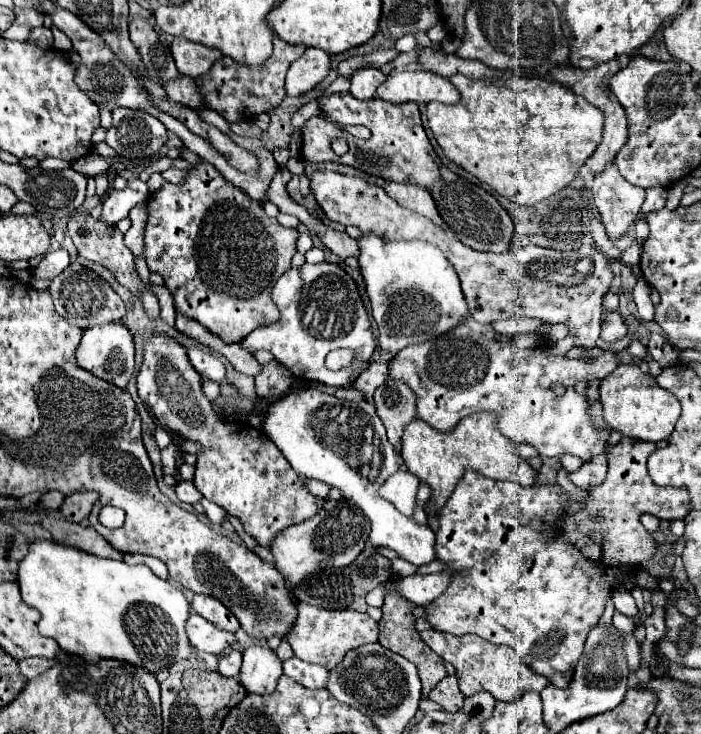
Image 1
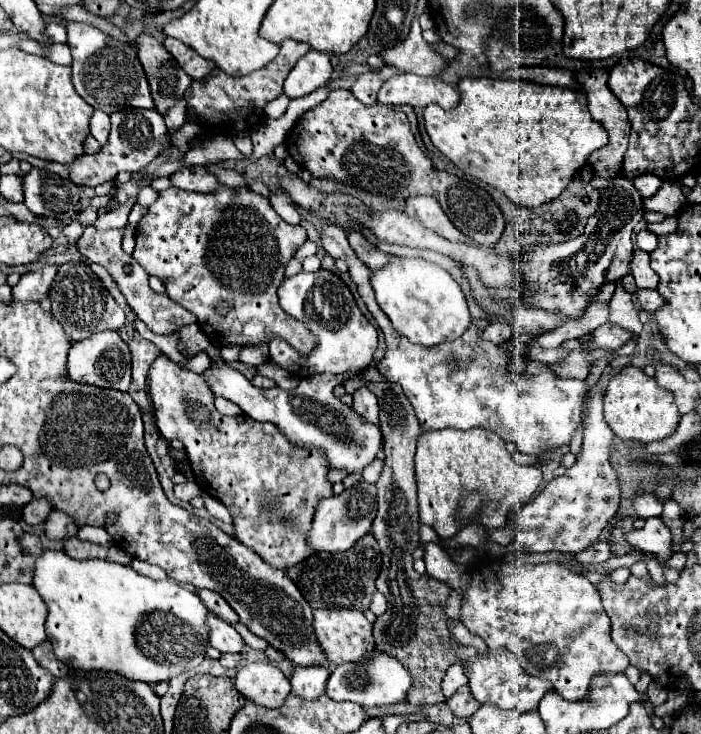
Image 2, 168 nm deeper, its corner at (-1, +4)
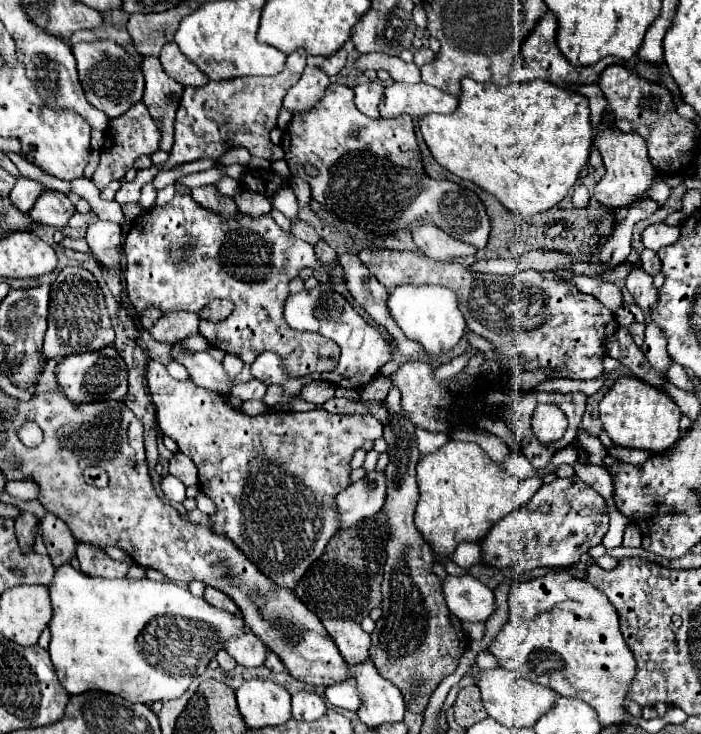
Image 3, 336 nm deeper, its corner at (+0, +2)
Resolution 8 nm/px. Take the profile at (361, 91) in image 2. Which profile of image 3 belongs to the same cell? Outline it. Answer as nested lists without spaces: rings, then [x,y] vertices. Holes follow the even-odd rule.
[[[378,80],[362,82],[362,84],[358,84],[354,88],[354,94],[356,94],[356,98],[354,98],[356,108],[362,114],[366,114],[370,118],[378,118],[380,116],[378,114],[378,104],[380,104],[380,98],[384,94],[384,84],[382,82],[378,82]]]

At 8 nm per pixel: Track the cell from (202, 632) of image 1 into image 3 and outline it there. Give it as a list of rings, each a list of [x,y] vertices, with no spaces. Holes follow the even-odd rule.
[[[250,630],[242,632],[240,636],[232,636],[224,644],[224,650],[242,666],[262,666],[266,658],[264,644]]]

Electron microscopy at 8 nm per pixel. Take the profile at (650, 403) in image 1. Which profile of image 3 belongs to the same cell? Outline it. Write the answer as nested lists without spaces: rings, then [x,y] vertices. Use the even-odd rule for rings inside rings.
[[[622,376],[612,384],[600,402],[600,420],[606,434],[618,446],[664,452],[680,438],[680,410],[674,400],[636,376]]]

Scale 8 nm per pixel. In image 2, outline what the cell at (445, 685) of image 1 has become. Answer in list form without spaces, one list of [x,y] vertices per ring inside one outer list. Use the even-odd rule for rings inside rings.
[[[461,686],[449,700],[447,700],[447,706],[453,710],[455,716],[459,718],[469,718],[477,708],[481,708],[479,702],[475,702],[475,698],[471,696],[471,690],[469,686]]]

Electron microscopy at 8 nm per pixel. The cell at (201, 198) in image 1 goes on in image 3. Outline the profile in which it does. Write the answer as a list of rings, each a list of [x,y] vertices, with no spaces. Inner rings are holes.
[[[178,194],[170,204],[152,206],[132,222],[124,244],[124,254],[128,262],[126,290],[138,316],[142,316],[142,310],[146,306],[158,306],[162,312],[178,312],[178,310],[200,312],[202,306],[206,306],[210,300],[226,298],[234,302],[234,312],[224,322],[220,324],[212,324],[206,320],[200,322],[200,334],[210,342],[210,346],[236,354],[246,364],[252,364],[256,356],[262,354],[264,350],[276,352],[284,358],[286,370],[292,376],[330,372],[338,364],[340,348],[332,340],[316,332],[294,332],[282,316],[284,300],[290,294],[288,282],[296,278],[302,268],[310,266],[312,270],[318,270],[320,264],[316,260],[314,248],[308,242],[296,238],[292,232],[282,230],[270,214],[262,214],[258,218],[242,212],[236,214],[234,218],[220,216],[202,208],[188,194]],[[160,244],[162,244],[162,262],[160,254],[156,252]]]

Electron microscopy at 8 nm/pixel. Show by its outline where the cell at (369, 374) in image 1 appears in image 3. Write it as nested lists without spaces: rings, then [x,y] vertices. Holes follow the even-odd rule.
[[[150,360],[150,364],[148,364],[146,382],[148,382],[152,402],[156,404],[156,420],[158,420],[158,426],[160,426],[162,434],[170,436],[178,444],[180,452],[184,452],[188,458],[192,458],[192,462],[198,468],[198,476],[200,476],[198,486],[200,486],[200,490],[208,498],[212,498],[216,508],[218,508],[218,512],[214,516],[210,516],[214,532],[228,536],[278,586],[294,588],[298,584],[298,580],[304,576],[304,572],[308,570],[308,566],[318,556],[322,556],[328,540],[338,532],[338,514],[336,514],[336,508],[334,508],[334,498],[336,498],[338,492],[342,492],[344,488],[350,486],[350,460],[352,460],[352,454],[364,444],[364,440],[380,438],[382,436],[382,424],[372,414],[330,414],[322,408],[316,408],[316,410],[310,410],[310,412],[266,412],[266,414],[260,414],[260,416],[246,416],[244,412],[232,410],[226,404],[226,398],[222,398],[220,394],[214,394],[214,392],[204,390],[200,386],[194,386],[192,380],[186,380],[186,382],[174,380],[166,372],[164,364],[154,362],[154,360]]]

